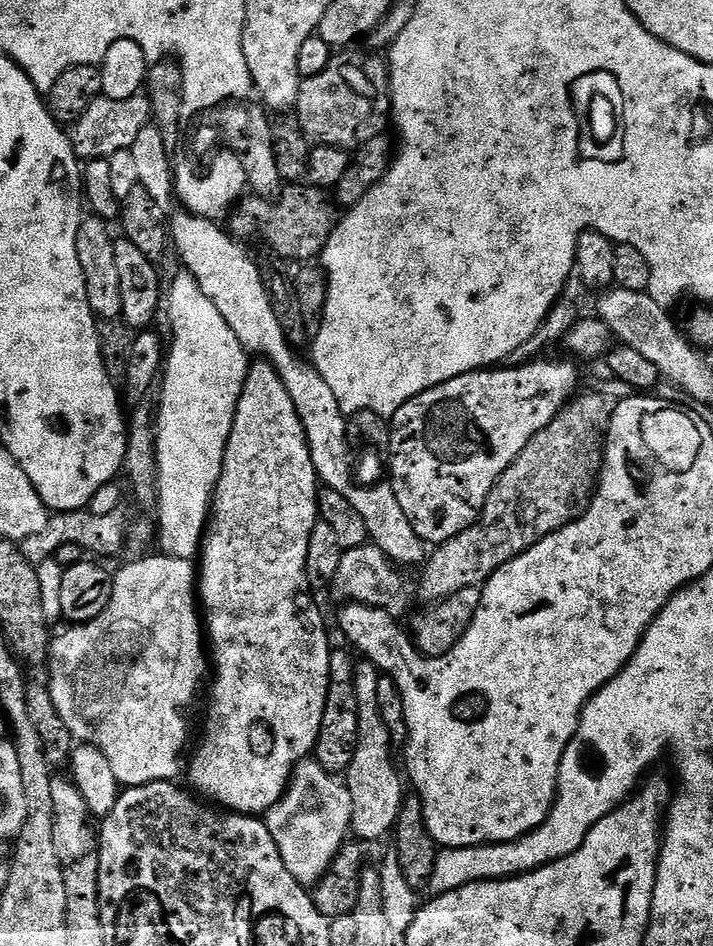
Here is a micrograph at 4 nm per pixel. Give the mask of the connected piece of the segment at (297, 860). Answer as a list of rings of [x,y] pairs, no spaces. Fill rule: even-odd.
[[[305,758],[293,770],[282,799],[266,813],[266,823],[286,870],[294,874],[298,883],[315,886],[346,843],[352,826],[348,785],[339,775],[324,770],[314,758]]]

